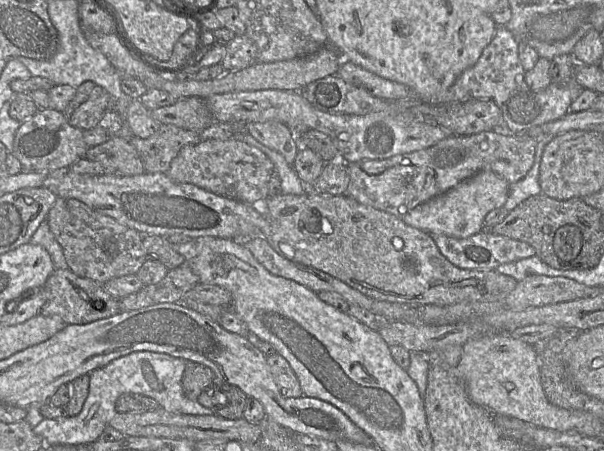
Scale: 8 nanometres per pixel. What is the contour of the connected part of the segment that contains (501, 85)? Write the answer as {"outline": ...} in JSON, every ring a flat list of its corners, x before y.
{"outline":[[497,26,493,39,484,48,475,65,466,69,451,87,437,97,421,100,432,104,463,103,474,99,492,100,502,112,502,119,493,131,503,136,514,136,562,118,570,111,570,105,583,89,574,77,566,84,551,82,543,90,530,89,519,59,517,39,505,26]]}

